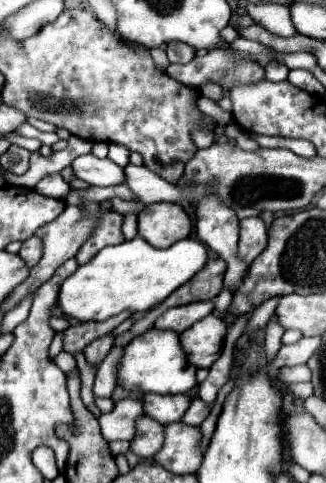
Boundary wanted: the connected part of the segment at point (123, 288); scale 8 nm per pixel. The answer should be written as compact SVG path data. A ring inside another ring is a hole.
M143 238L125 240L117 246L105 246L95 258L79 266L61 286L57 306L63 316L79 322L107 320L123 310L145 312L161 304L173 290L183 286L207 262L207 248L195 238L185 238L161 250Z

